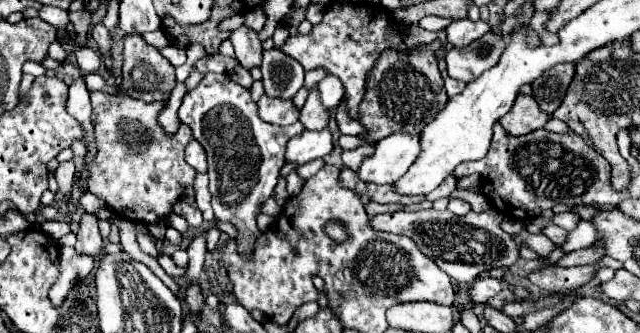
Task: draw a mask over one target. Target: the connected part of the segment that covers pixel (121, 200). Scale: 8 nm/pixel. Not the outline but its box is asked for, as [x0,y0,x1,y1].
[89,91,195,223]

